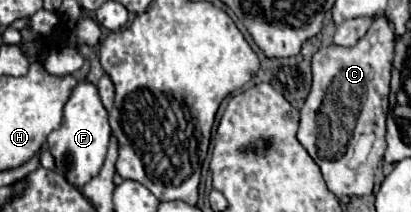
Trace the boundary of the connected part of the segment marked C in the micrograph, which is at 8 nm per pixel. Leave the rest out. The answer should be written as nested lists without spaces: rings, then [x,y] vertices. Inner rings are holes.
[[[375,16],[367,34],[351,48],[345,46],[325,46],[313,54],[311,70],[313,84],[305,104],[301,108],[301,124],[297,130],[297,140],[309,152],[309,156],[319,164],[327,188],[335,196],[365,196],[373,192],[373,178],[383,160],[385,142],[385,116],[389,110],[389,80],[391,80],[391,56],[393,56],[395,34],[385,16]]]

